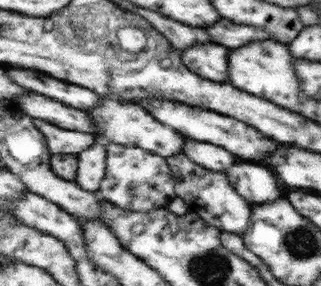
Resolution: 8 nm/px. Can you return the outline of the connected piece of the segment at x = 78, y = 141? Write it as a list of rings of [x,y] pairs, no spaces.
[[[36,120],[40,130],[48,134],[48,146],[52,146],[52,154],[82,154],[96,144],[94,134],[82,134],[76,130],[64,130],[52,122]]]

